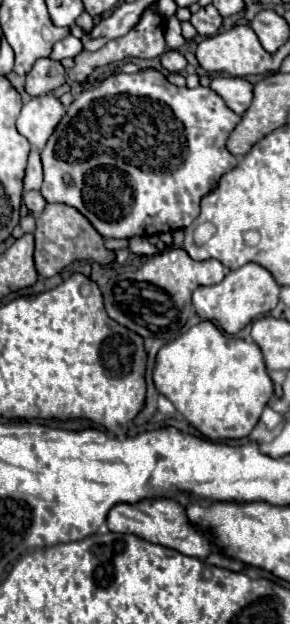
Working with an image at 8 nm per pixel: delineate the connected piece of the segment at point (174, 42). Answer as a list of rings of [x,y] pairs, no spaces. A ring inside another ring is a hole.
[[[170,18],[168,24],[166,24],[166,44],[168,48],[180,48],[186,44],[184,36],[182,36],[182,30],[180,30],[180,20],[178,18]]]

